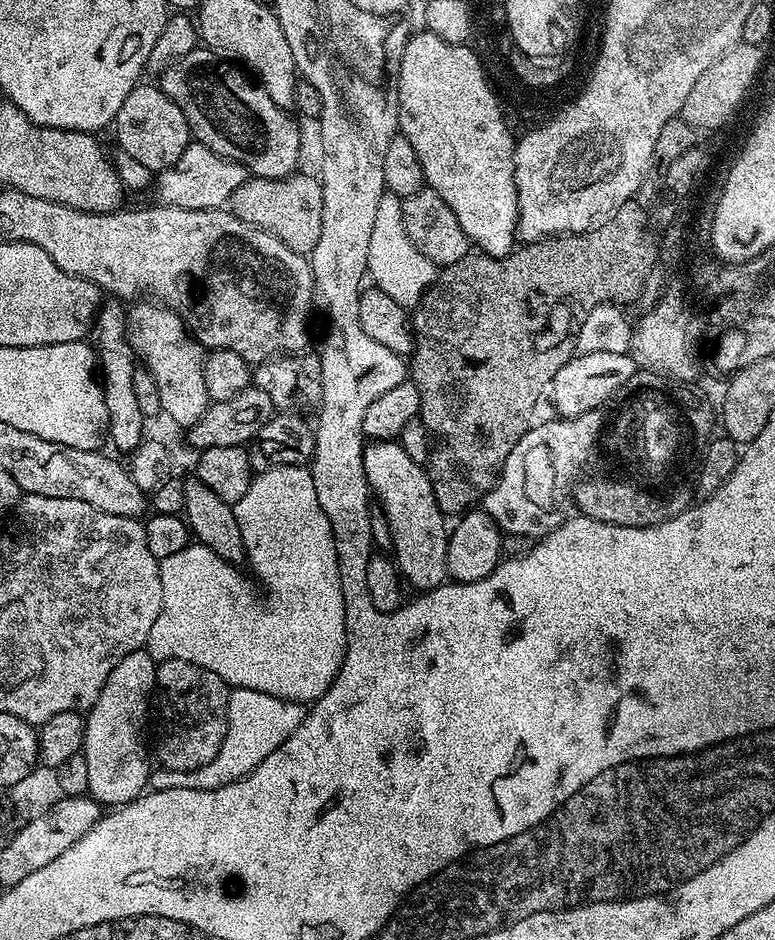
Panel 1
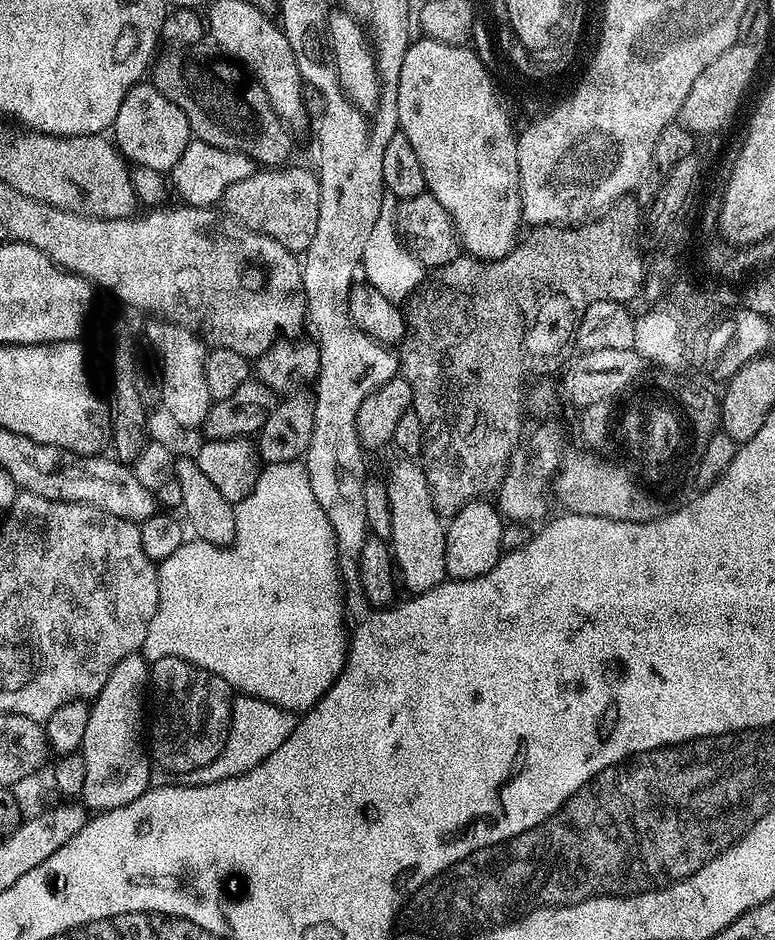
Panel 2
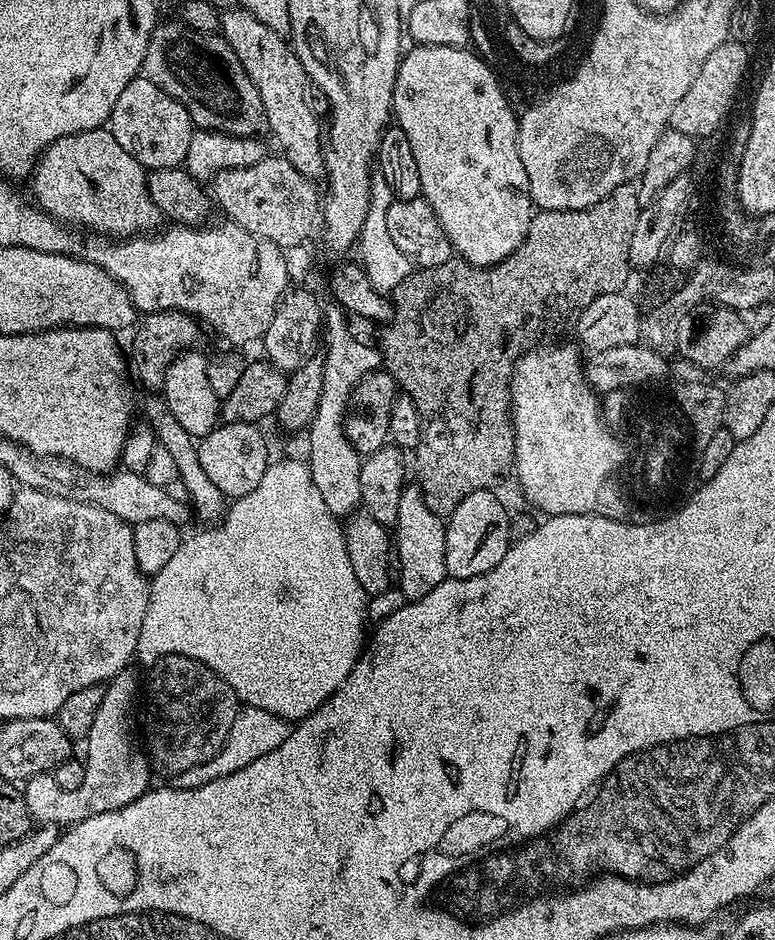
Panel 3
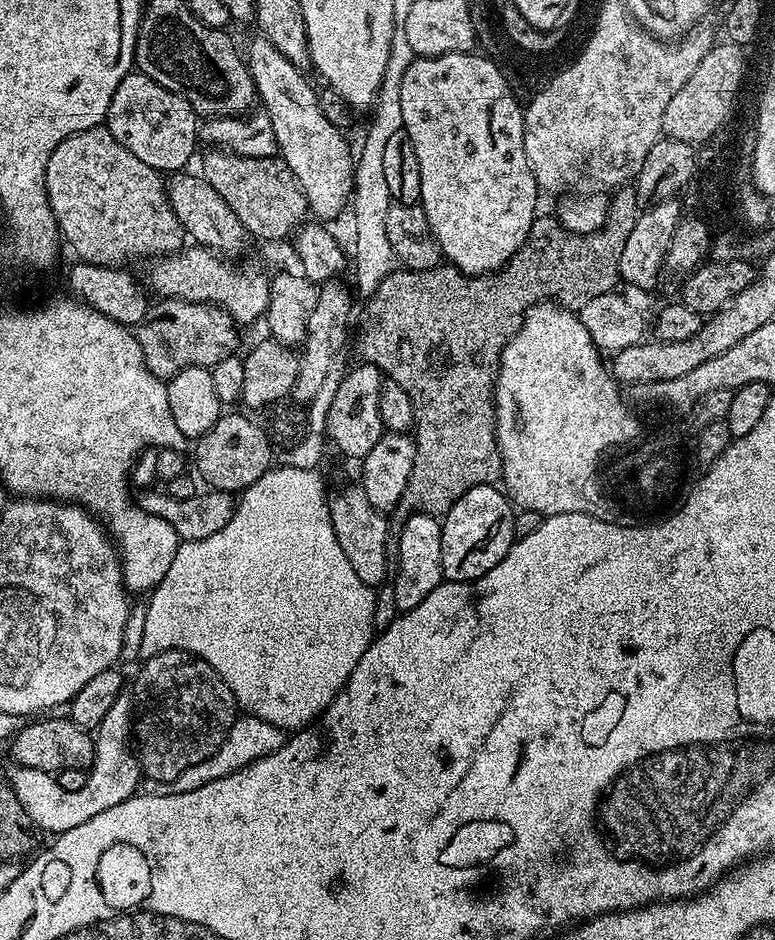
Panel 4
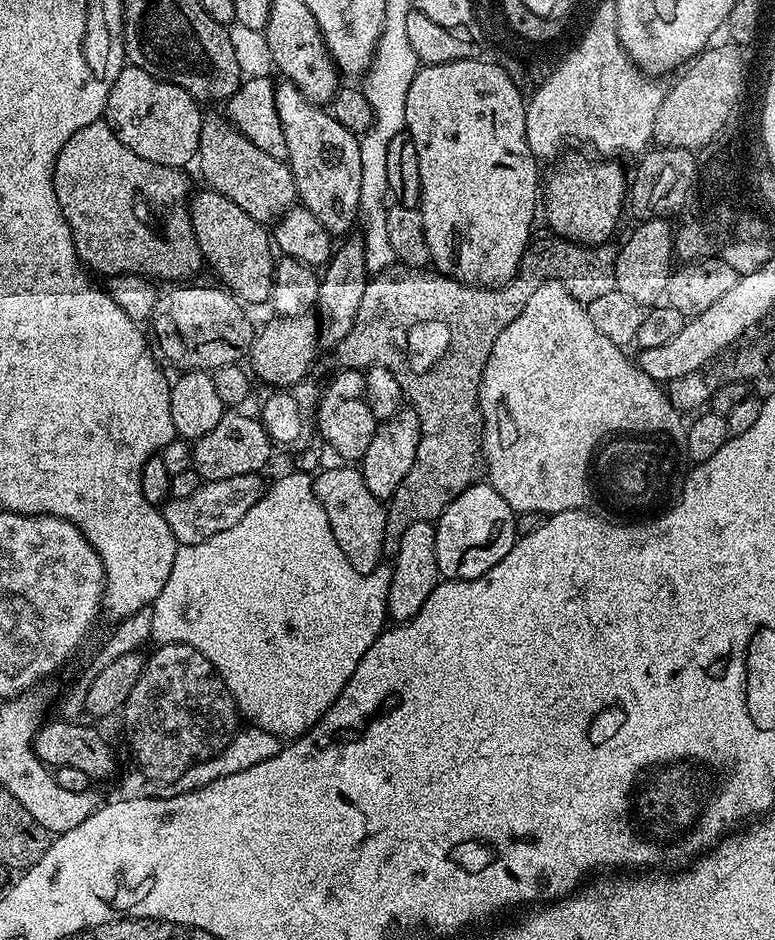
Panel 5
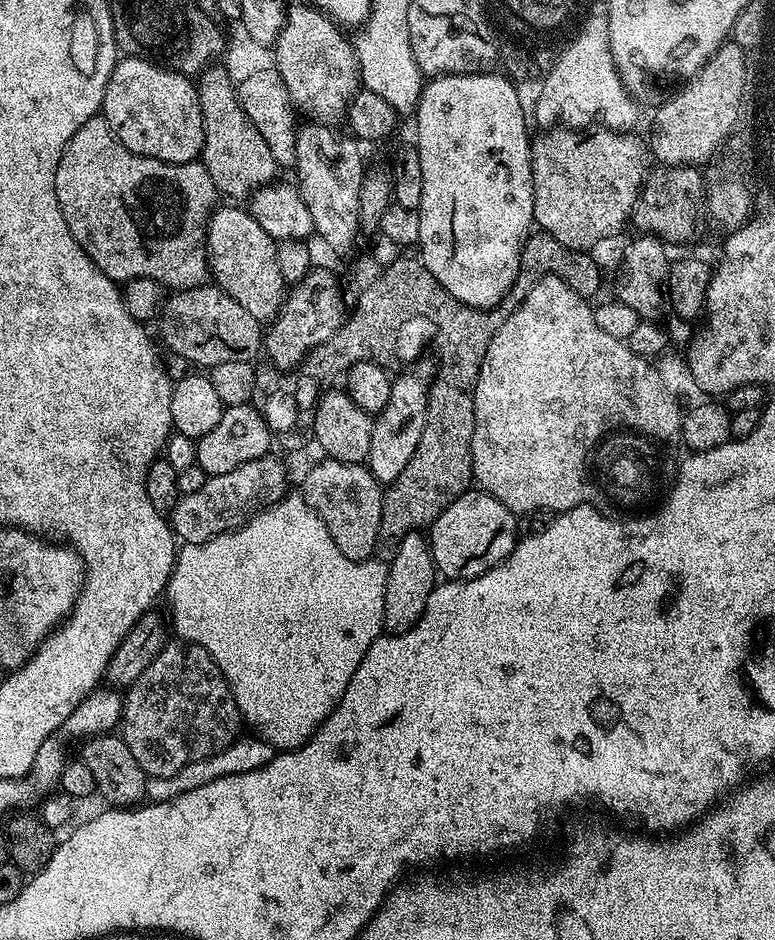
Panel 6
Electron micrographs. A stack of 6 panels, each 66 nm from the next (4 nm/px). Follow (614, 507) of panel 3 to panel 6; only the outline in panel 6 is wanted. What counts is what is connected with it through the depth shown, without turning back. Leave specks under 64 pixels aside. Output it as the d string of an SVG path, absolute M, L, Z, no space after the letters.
M543 276L532 287L530 294L518 305L511 316L505 318L500 329L490 338L490 346L486 346L486 358L482 358L482 366L478 370L476 385L472 391L474 398L474 438L472 439L472 475L475 483L483 491L488 492L502 506L506 506L513 514L520 512L552 512L559 514L572 508L572 500L580 496L580 460L584 460L585 449L592 444L593 437L607 425L616 423L636 424L640 428L652 428L652 432L660 432L660 436L676 432L676 425L682 422L682 407L676 396L664 385L664 380L652 369L653 365L641 356L635 356L628 349L627 343L618 338L610 338L602 326L598 326L593 305L576 291L575 287L563 276Z

